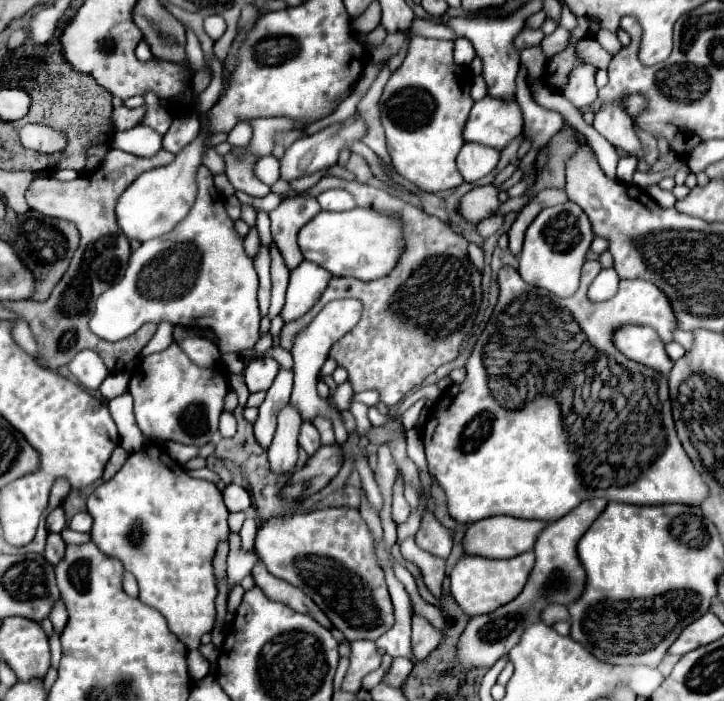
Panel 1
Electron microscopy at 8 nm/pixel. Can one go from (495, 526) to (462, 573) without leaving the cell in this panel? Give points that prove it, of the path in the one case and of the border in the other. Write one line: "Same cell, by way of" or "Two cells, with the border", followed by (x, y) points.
Two cells, with the border (463, 556), (478, 556), (485, 557), (486, 559), (502, 560), (517, 557), (518, 555), (525, 553), (526, 551), (533, 551)

